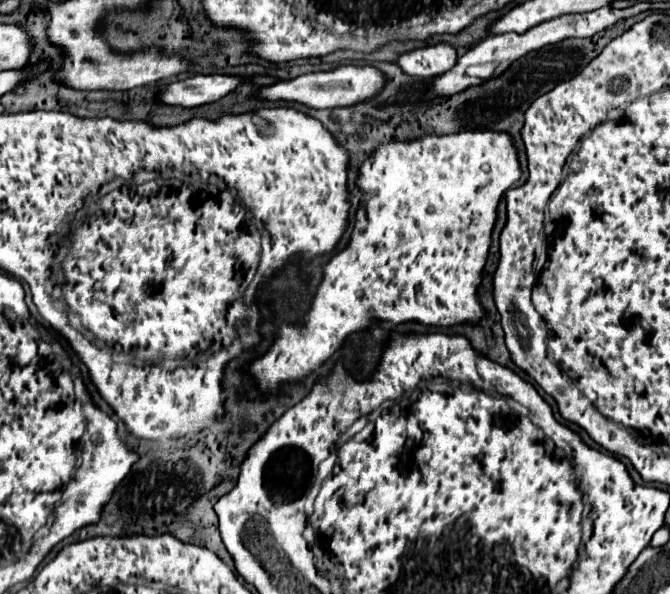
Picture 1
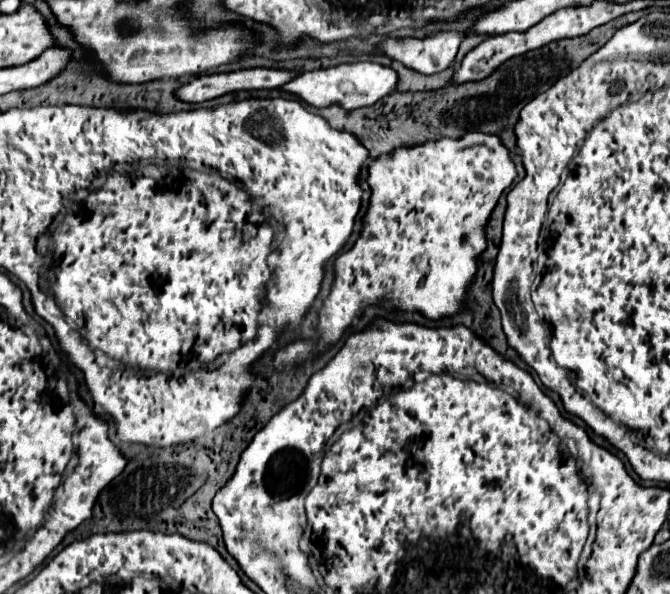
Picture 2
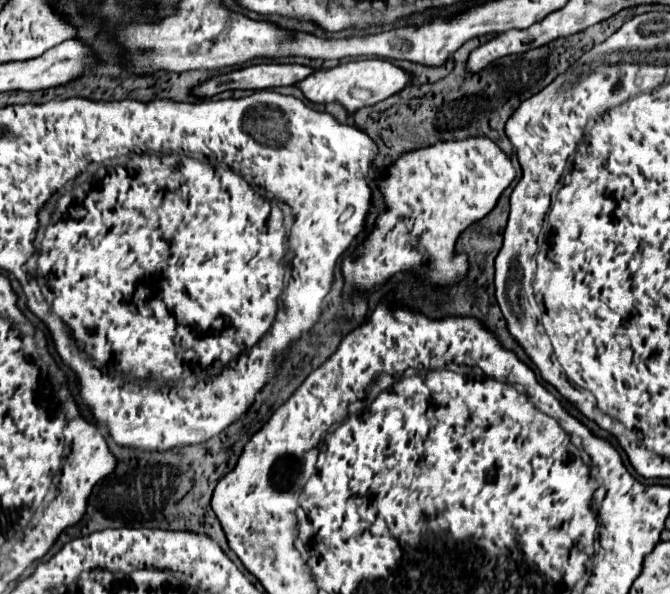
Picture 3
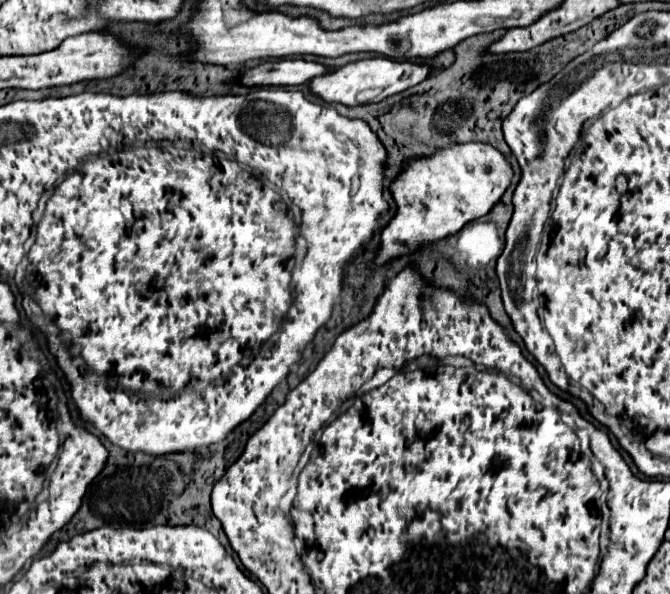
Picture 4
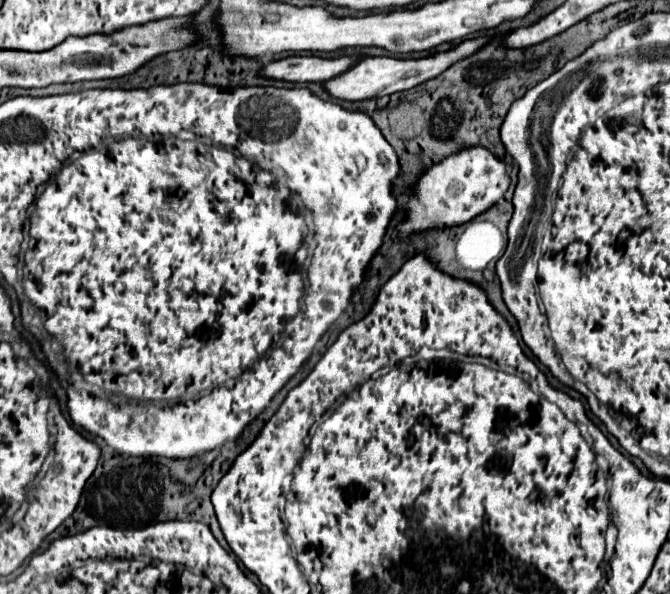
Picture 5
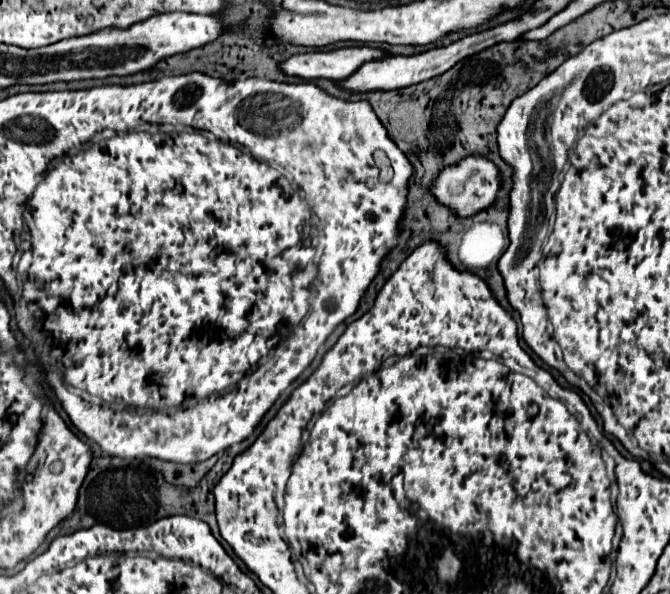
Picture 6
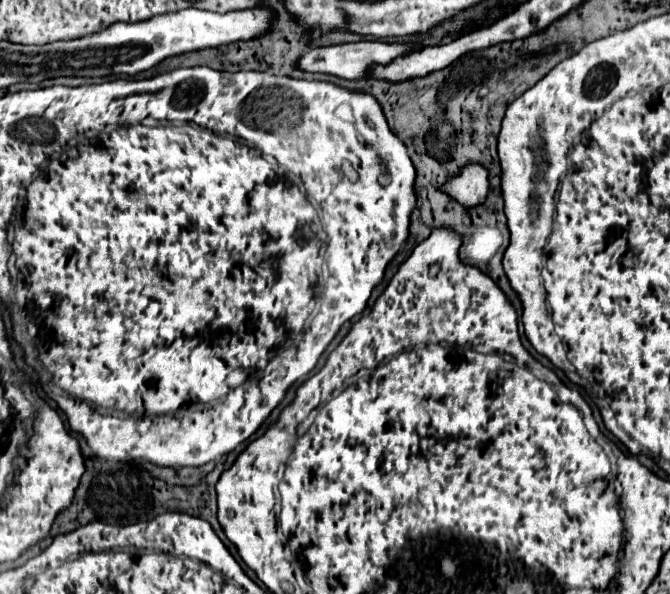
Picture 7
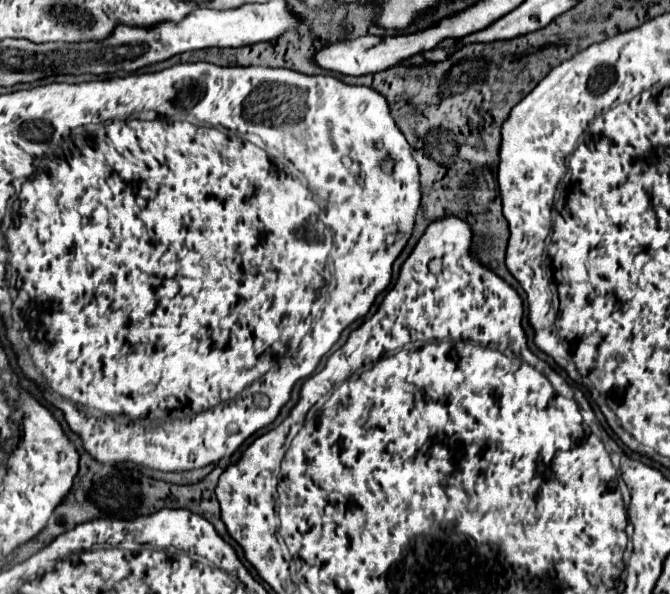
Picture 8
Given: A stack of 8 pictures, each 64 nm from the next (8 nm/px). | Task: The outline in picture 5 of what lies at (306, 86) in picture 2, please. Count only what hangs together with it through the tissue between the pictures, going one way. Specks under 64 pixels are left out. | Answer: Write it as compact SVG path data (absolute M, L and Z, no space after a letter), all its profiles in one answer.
M476 38L476 40L464 40L458 48L434 54L428 58L418 58L418 60L400 60L400 58L390 58L390 56L378 56L378 58L362 58L358 64L348 68L348 72L342 72L340 76L322 82L324 90L338 100L348 100L348 102L358 102L358 100L368 100L368 98L380 98L388 94L396 94L402 90L410 90L418 86L420 82L426 82L438 74L442 74L446 68L450 68L454 62L458 62L464 56L470 56L478 48L482 48L488 42L488 38Z

